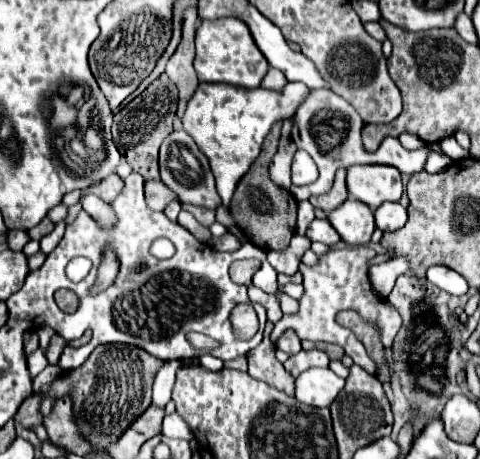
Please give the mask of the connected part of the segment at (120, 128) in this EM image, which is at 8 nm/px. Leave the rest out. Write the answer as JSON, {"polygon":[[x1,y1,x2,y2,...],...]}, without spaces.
{"polygon":[[162,74,156,78,140,96,128,102,118,114,114,114,112,136,120,154,132,164,134,172,148,178,158,178,158,148,162,140,172,132,172,122,178,106,178,88,174,88,172,80]]}

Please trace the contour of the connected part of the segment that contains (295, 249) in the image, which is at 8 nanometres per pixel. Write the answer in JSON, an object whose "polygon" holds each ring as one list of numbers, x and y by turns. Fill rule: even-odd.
{"polygon":[[294,234,288,248,281,251,269,250,267,252,267,260,277,273,292,276,292,274,298,272,300,258,308,248,310,248,310,240,306,236]]}

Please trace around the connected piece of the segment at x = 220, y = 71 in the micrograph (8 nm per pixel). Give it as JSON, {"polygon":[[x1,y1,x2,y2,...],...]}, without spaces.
{"polygon":[[222,18,222,20,204,20,196,28,194,68,200,82,226,82,226,84,252,90,260,86,270,64,266,64,266,58,262,56,262,52,254,48,254,40,250,40,250,32,246,32,240,20]]}

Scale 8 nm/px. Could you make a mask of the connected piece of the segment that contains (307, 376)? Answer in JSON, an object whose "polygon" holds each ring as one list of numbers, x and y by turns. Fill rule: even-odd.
{"polygon":[[310,368,296,378,296,398,300,402,304,402,308,406,316,406,316,408,330,406,342,388,344,388,344,378,336,376,330,368]]}

